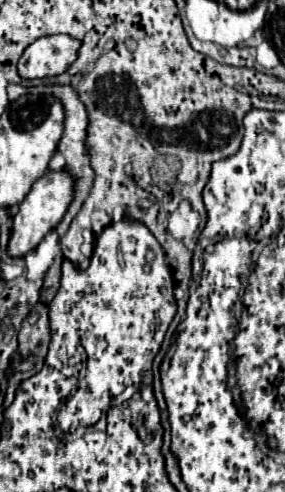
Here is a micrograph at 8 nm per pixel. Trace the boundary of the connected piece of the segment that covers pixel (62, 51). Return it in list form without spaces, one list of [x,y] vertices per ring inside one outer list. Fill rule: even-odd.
[[[57,34],[33,42],[19,60],[21,78],[45,78],[61,74],[77,58],[79,42],[71,36]]]

